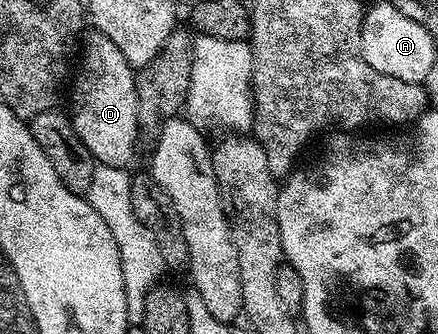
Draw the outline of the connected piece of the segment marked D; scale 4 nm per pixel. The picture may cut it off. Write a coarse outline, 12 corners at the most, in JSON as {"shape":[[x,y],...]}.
{"shape":[[86,32],[69,113],[96,164],[126,168],[141,135],[134,68]]}

